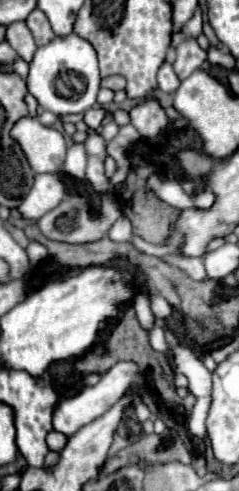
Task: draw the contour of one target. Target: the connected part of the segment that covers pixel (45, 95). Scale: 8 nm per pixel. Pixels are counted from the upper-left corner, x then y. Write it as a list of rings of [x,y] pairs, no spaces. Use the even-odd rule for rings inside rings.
[[[78,34],[58,36],[50,44],[40,46],[34,54],[34,60],[30,64],[28,74],[28,92],[38,100],[38,104],[54,114],[78,114],[86,112],[88,108],[96,106],[96,96],[100,90],[100,68],[98,68],[98,56],[94,52],[94,46],[88,40],[82,40]],[[74,72],[84,84],[84,92],[78,94],[60,94],[58,80],[62,74]]]

